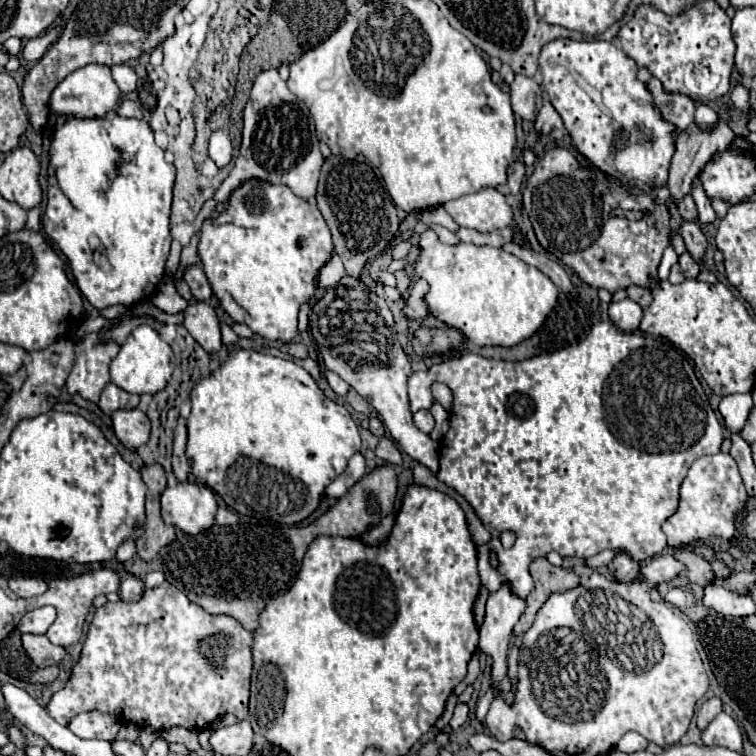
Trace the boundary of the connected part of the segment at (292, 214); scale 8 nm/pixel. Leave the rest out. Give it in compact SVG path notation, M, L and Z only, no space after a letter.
M248 179L236 187L230 193L226 209L202 223L198 241L198 257L202 269L219 303L224 295L230 295L236 305L248 311L254 319L254 327L249 327L251 331L268 341L282 343L288 343L296 337L300 305L314 297L318 289L318 271L330 261L332 255L332 233L316 203L296 197L286 185L274 185L262 179Z

